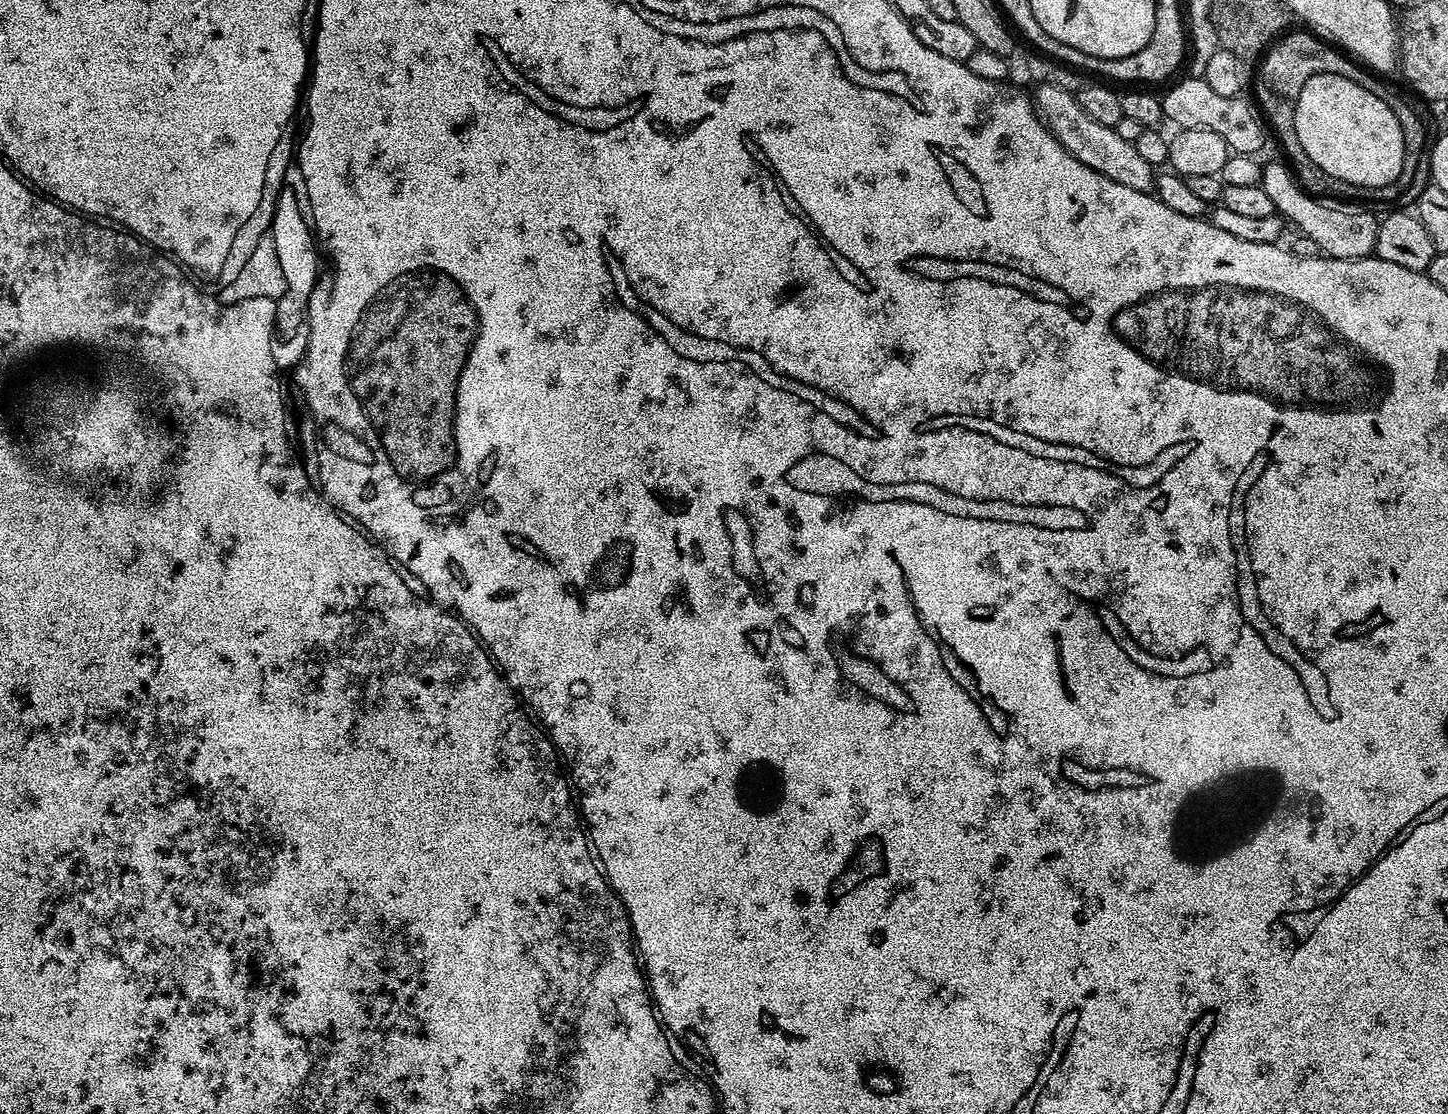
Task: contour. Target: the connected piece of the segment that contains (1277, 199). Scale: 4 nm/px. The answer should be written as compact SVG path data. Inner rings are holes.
M1276 160L1263 165L1259 185L1266 190L1270 202L1274 202L1277 213L1291 227L1293 224L1299 235L1318 242L1320 251L1325 257L1333 260L1361 260L1364 256L1375 253L1380 220L1374 213L1367 212L1369 210L1367 207L1343 200L1311 196L1296 181L1291 167L1287 163L1279 164Z

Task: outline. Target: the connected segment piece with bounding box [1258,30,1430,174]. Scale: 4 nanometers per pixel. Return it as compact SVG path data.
M1307 30L1299 31L1289 31L1287 34L1281 35L1269 47L1258 64L1258 67L1260 67L1259 79L1270 90L1277 92L1279 96L1289 98L1297 96L1302 90L1302 86L1306 86L1306 82L1310 82L1310 78L1314 78L1314 74L1338 74L1342 78L1356 80L1358 86L1370 90L1370 94L1378 94L1378 98L1382 98L1382 102L1386 102L1386 106L1390 106L1390 110L1394 110L1394 118L1398 118L1398 126L1404 124L1402 142L1408 147L1408 151L1405 152L1408 155L1408 168L1412 168L1413 174L1417 173L1417 167L1425 159L1426 145L1429 143L1430 135L1428 136L1427 130L1424 129L1423 123L1425 121L1414 112L1412 104L1409 101L1404 101L1400 96L1395 96L1380 81L1383 79L1377 78L1371 71L1365 70L1357 61L1349 58L1333 45L1321 40L1319 36L1313 36Z

